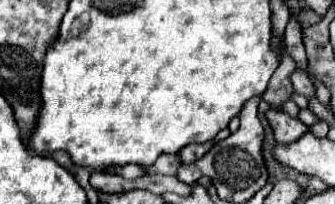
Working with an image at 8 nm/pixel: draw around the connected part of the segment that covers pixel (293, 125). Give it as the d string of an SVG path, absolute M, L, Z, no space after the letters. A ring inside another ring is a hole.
M268 110L266 112L266 118L274 130L274 136L278 140L278 144L290 144L290 142L296 142L298 138L302 138L310 128L300 122L298 118L292 118L288 116L286 112L274 112L274 110Z

